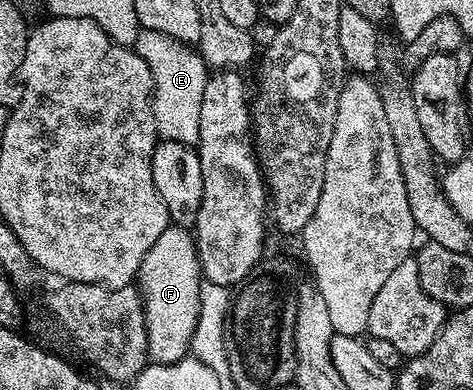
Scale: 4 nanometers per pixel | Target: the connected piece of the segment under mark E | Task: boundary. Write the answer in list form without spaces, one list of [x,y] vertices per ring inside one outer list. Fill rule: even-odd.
[[[140,28],[133,46],[135,53],[149,63],[155,84],[155,123],[157,133],[164,141],[176,141],[182,145],[198,146],[201,127],[201,95],[205,95],[205,83],[209,66],[190,44],[161,35],[159,31]]]

